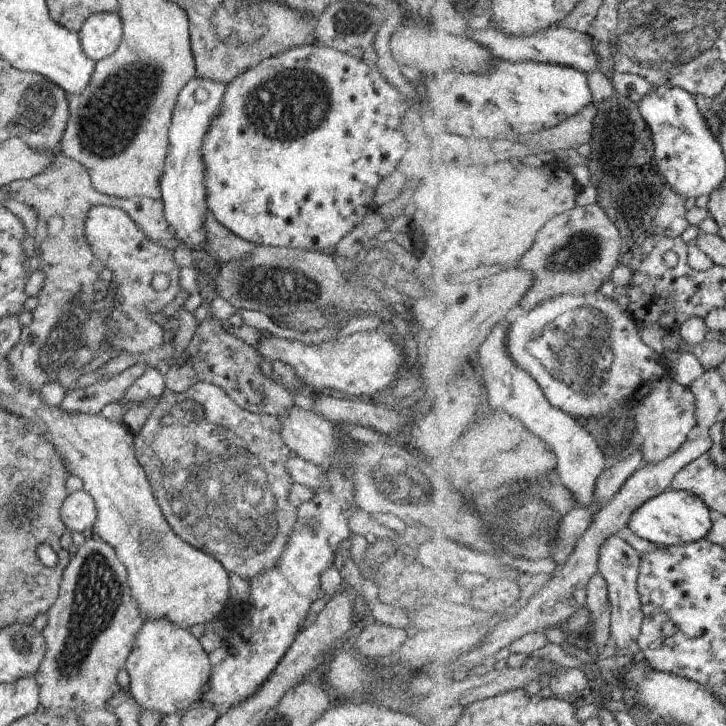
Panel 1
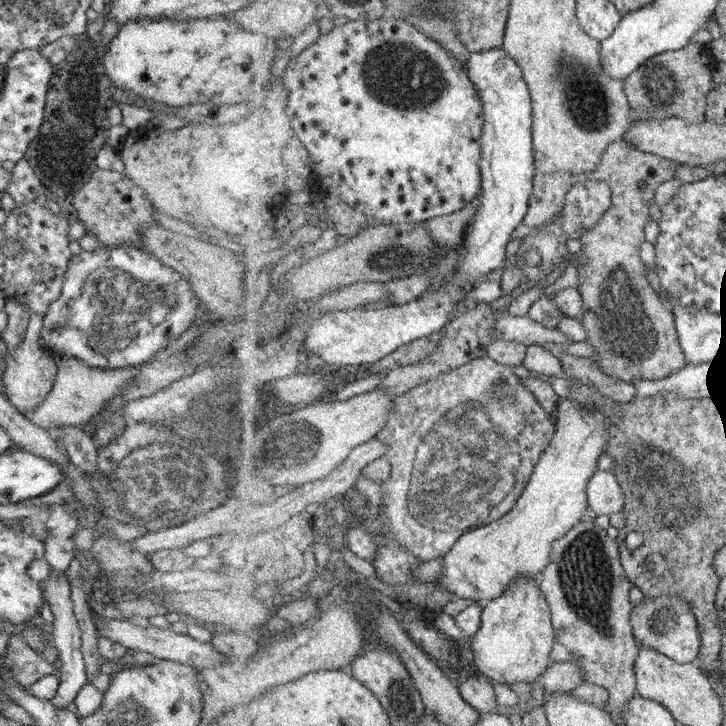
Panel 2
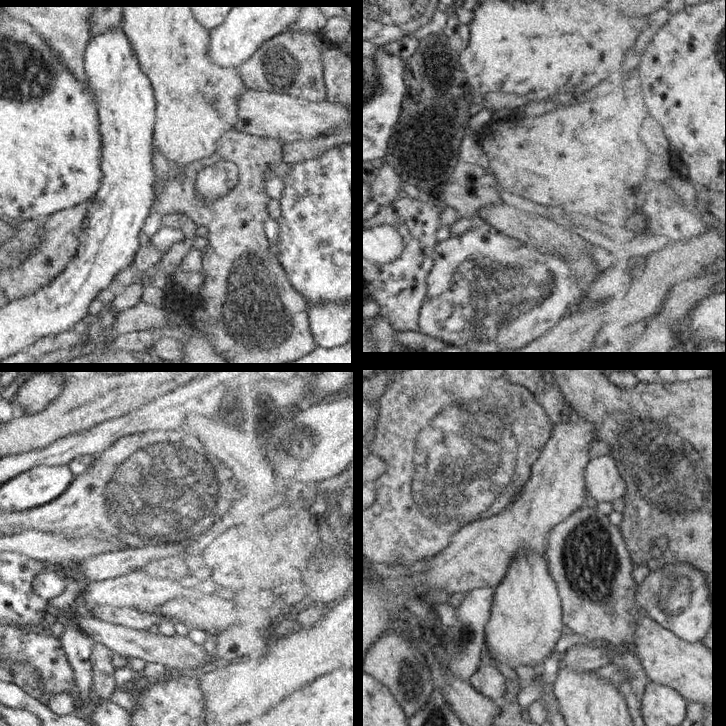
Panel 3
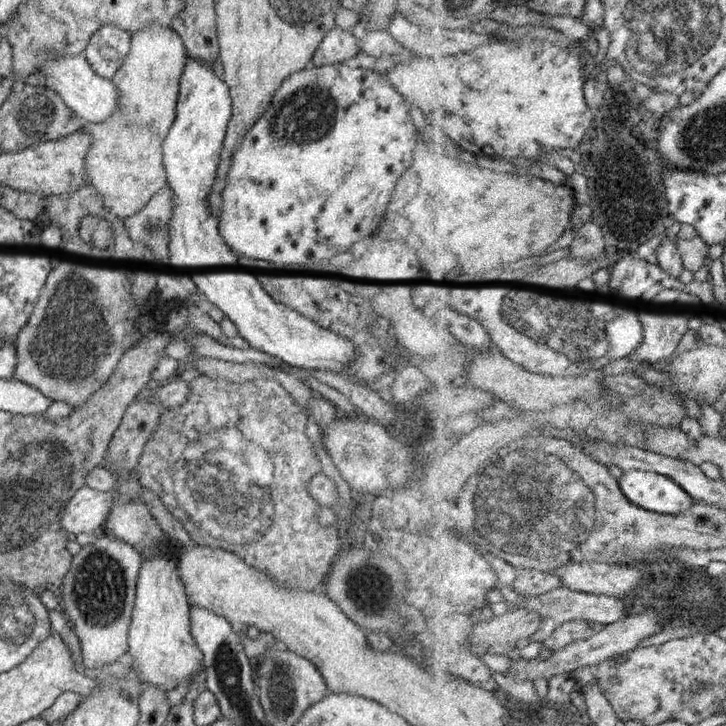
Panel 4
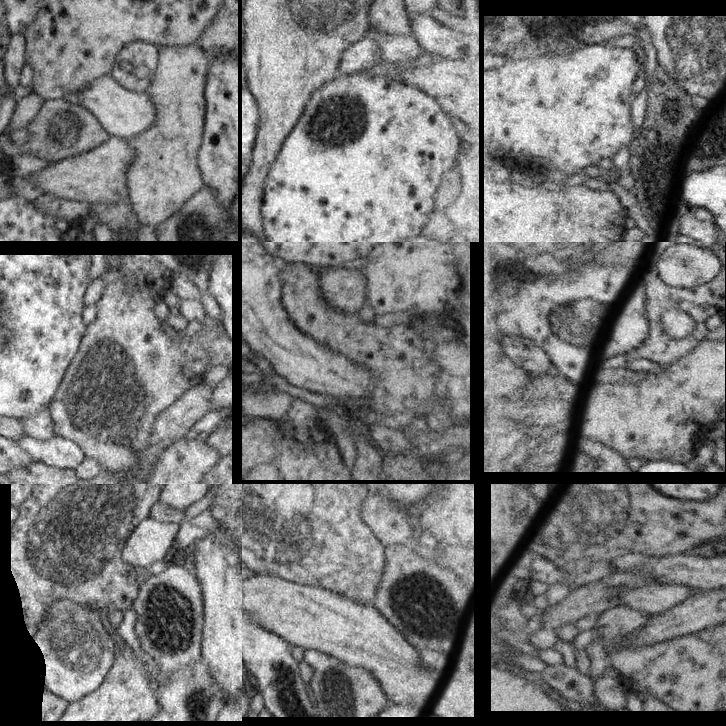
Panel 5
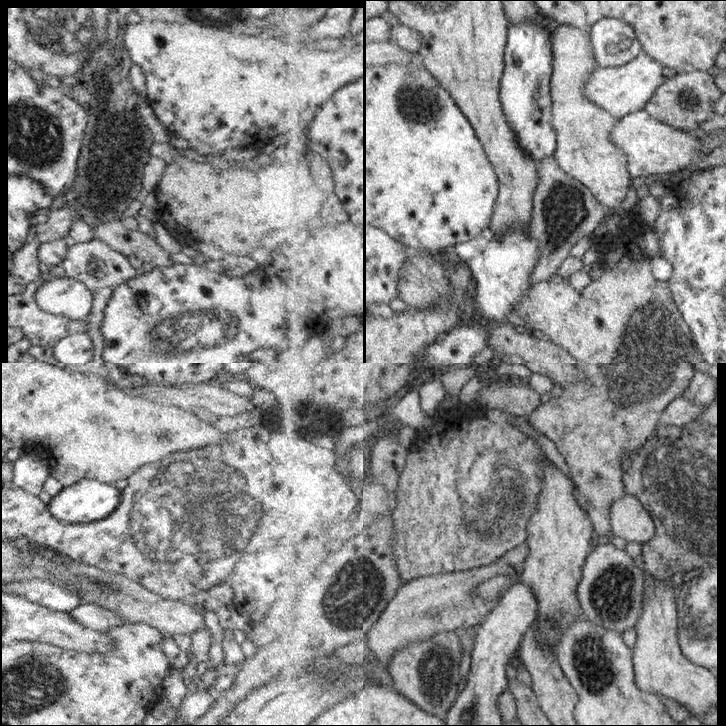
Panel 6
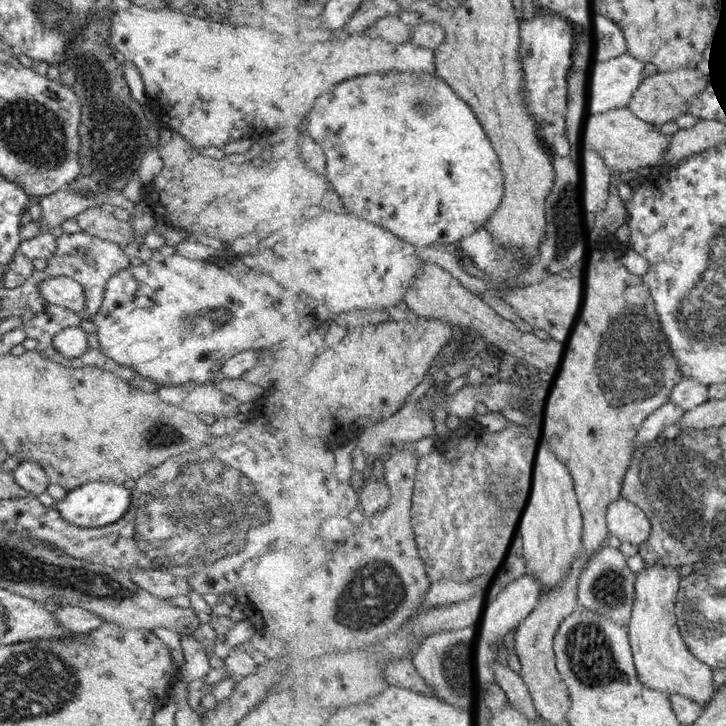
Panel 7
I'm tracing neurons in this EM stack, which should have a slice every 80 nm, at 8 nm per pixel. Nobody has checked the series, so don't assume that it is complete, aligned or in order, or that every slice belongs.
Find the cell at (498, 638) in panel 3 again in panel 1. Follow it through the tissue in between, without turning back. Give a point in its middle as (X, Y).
(166, 669)

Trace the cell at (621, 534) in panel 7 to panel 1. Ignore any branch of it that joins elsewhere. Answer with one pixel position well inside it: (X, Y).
(76, 510)

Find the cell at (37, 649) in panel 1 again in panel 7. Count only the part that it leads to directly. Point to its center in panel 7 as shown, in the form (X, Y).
(721, 617)

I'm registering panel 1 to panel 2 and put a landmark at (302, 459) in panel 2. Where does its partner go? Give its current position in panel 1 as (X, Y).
(383, 489)

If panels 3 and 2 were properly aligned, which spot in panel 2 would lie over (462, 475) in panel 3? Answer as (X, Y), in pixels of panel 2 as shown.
(461, 484)

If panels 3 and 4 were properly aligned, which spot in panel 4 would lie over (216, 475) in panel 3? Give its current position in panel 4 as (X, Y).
(474, 492)

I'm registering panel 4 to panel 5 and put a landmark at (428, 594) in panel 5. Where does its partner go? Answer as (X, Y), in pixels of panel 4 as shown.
(374, 577)

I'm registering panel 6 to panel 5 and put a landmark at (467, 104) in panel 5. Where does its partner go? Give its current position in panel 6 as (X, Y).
(302, 95)

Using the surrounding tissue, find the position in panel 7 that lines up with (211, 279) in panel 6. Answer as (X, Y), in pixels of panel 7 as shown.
(206, 272)

